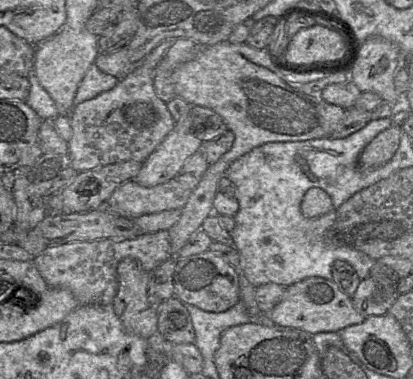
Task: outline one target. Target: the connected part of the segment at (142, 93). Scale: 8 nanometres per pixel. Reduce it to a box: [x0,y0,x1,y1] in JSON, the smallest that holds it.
[67,40,175,173]

